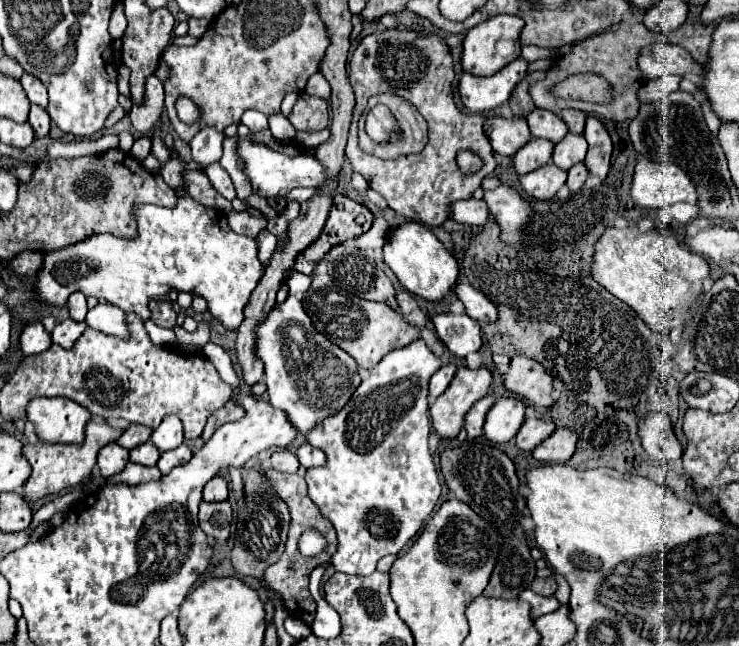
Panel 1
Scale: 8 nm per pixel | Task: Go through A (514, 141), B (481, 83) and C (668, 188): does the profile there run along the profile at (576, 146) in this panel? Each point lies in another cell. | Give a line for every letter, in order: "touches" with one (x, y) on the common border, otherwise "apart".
A: apart
B: apart
C: apart

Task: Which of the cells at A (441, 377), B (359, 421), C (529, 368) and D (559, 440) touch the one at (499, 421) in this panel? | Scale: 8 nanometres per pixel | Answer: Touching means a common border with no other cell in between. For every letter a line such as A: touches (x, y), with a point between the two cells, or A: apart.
A: apart
B: apart
C: touches (517, 397)
D: apart

